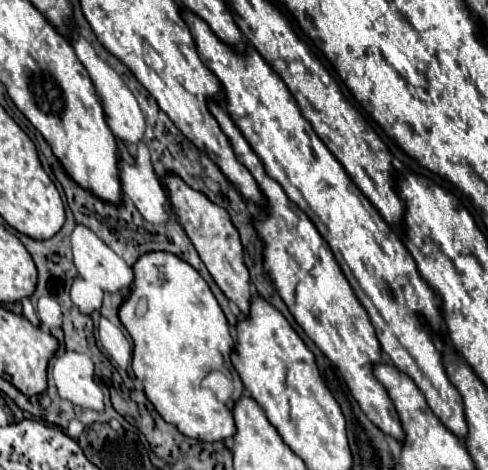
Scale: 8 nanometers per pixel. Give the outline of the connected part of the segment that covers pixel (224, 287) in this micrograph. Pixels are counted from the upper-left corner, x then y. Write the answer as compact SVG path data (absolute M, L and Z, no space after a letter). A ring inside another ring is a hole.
M165 175L163 183L165 189L169 191L173 211L177 211L177 221L185 229L207 271L211 273L219 289L227 295L227 299L231 299L241 309L241 313L247 313L251 297L249 271L243 263L243 247L239 241L239 233L229 219L229 213L223 207L217 207L217 203L209 201L201 191L193 191L183 179L177 179L177 175Z

